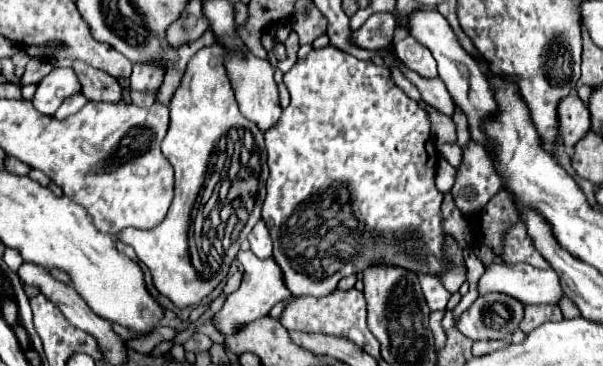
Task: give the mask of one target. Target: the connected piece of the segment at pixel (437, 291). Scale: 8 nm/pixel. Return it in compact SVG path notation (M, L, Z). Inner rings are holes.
M419 273L419 283L421 283L421 289L423 289L423 295L425 295L425 301L427 301L429 309L431 311L445 311L451 293L443 287L439 277Z

